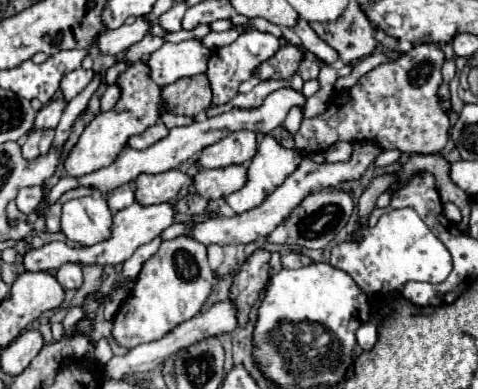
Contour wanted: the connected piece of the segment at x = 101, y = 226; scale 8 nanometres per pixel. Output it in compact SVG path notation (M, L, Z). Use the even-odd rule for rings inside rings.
M100 195L70 199L62 205L62 233L80 245L94 245L110 237L112 213Z

